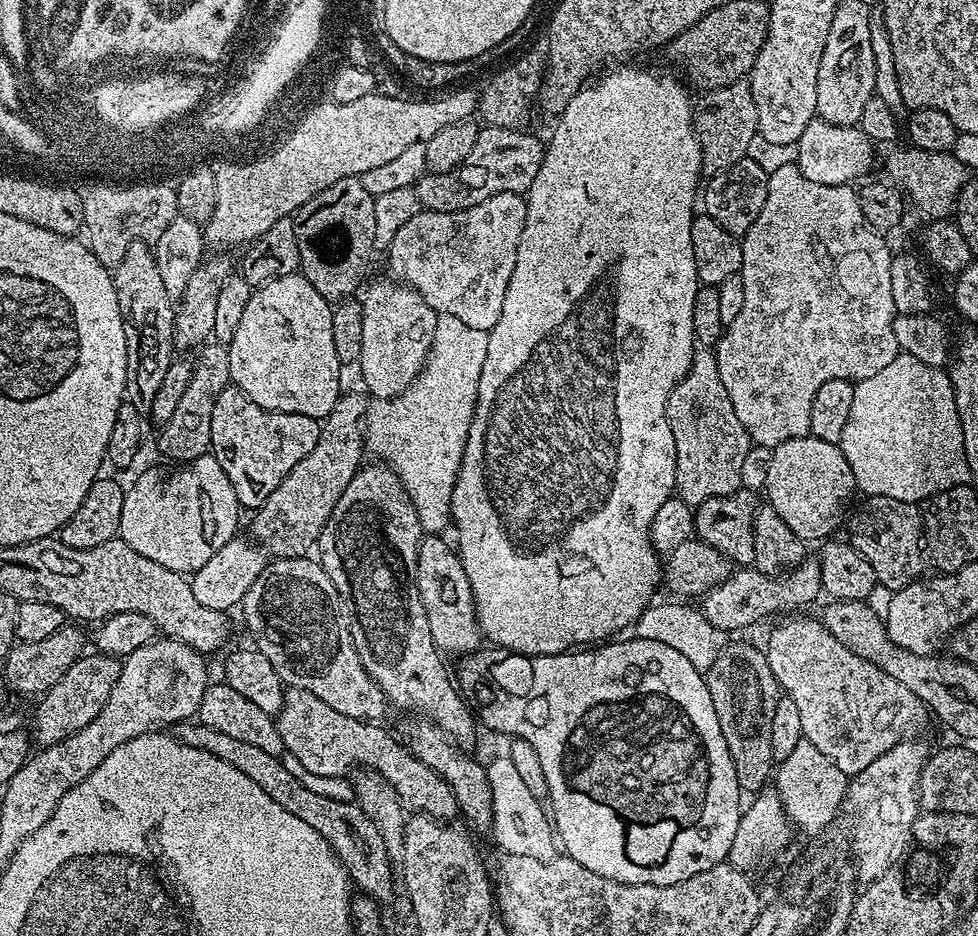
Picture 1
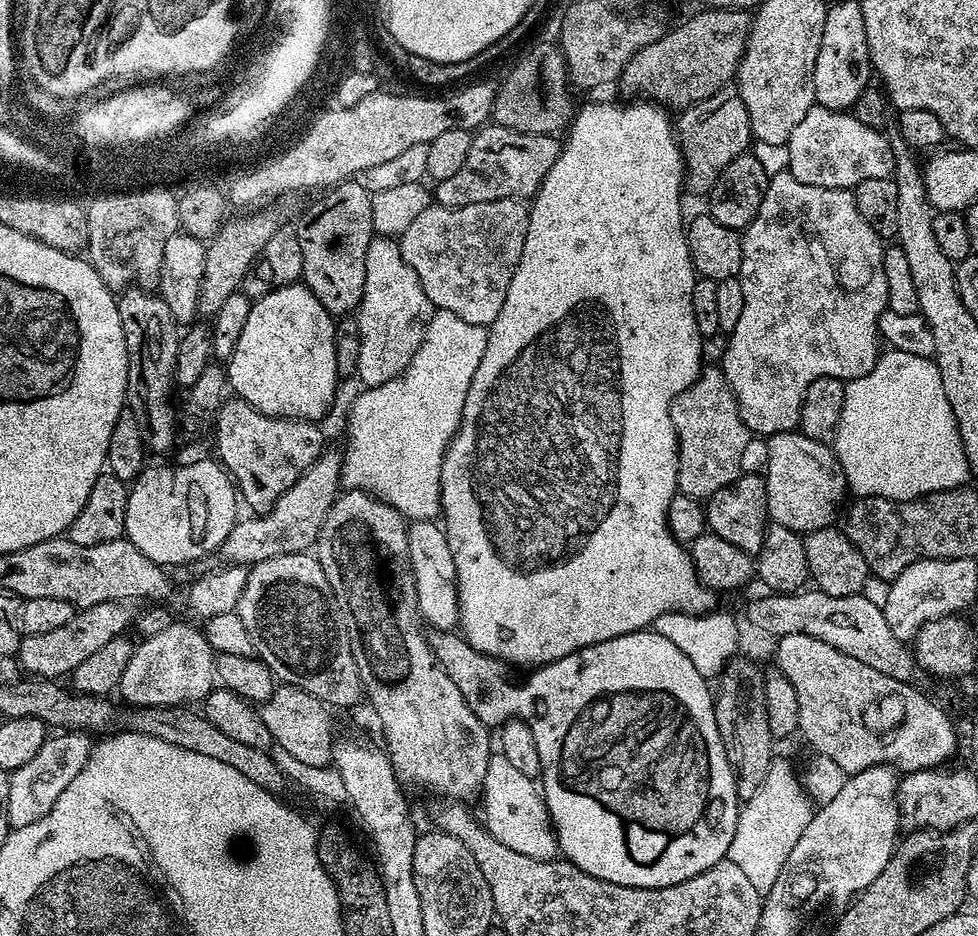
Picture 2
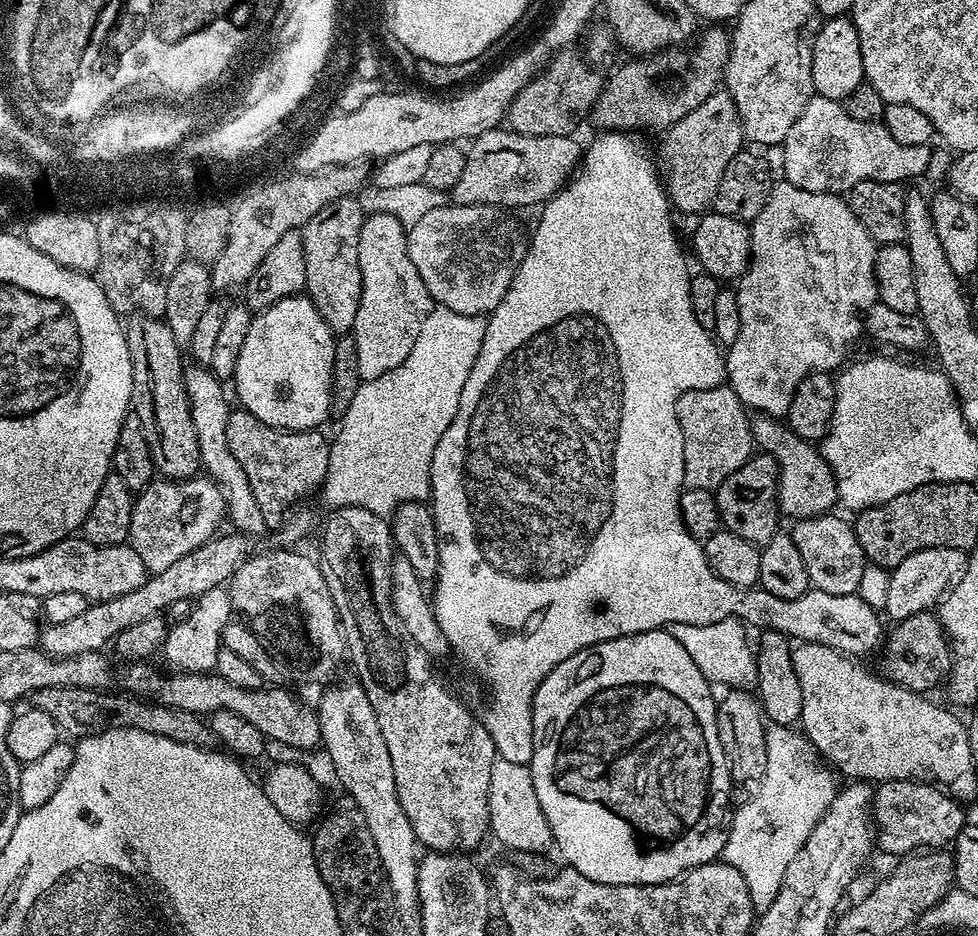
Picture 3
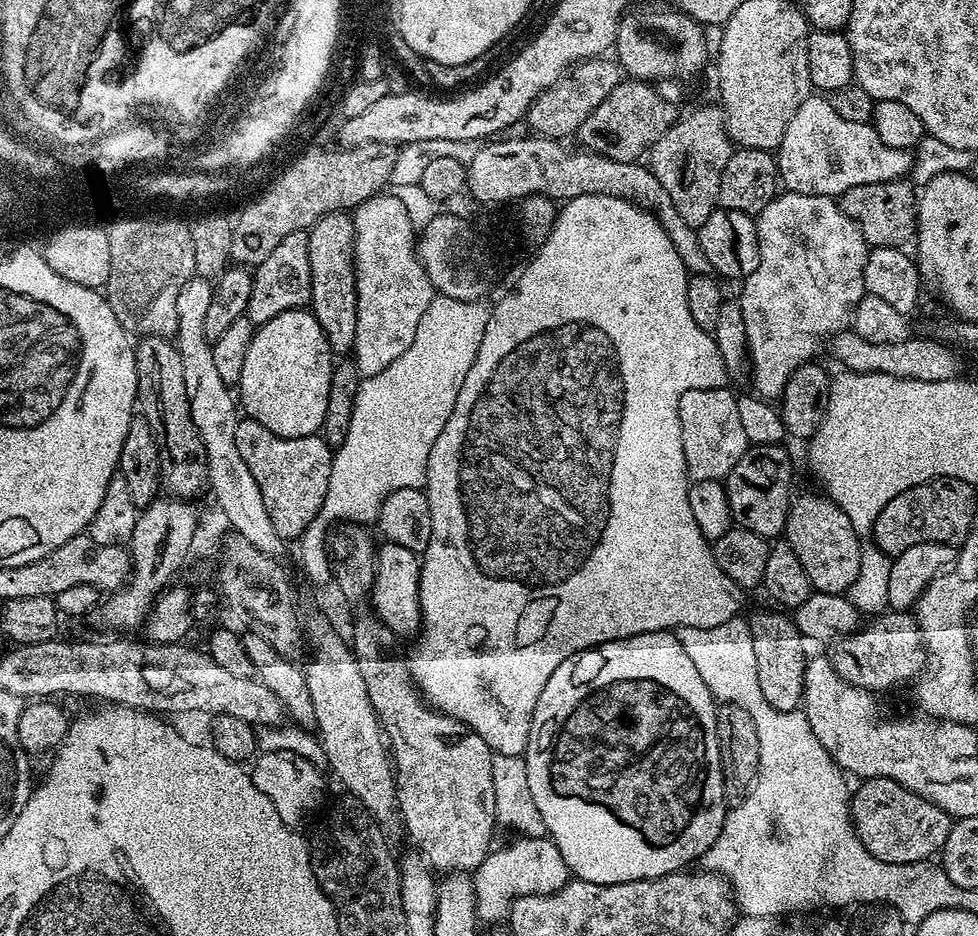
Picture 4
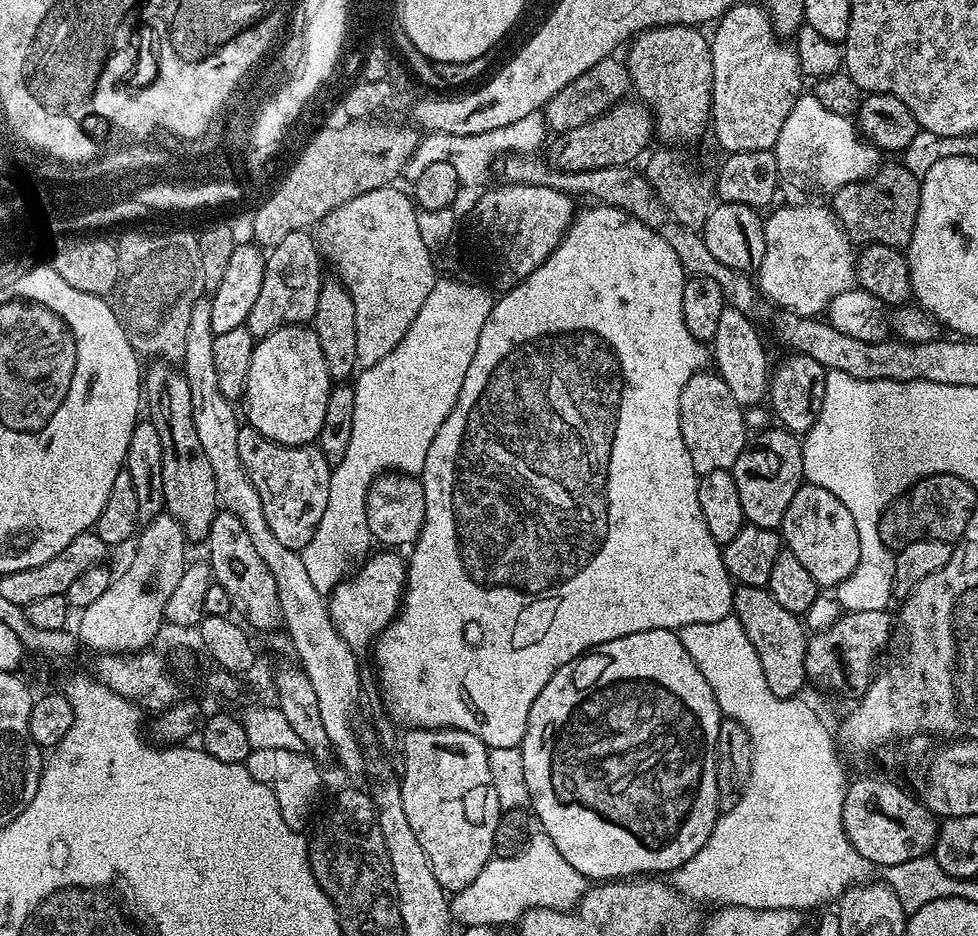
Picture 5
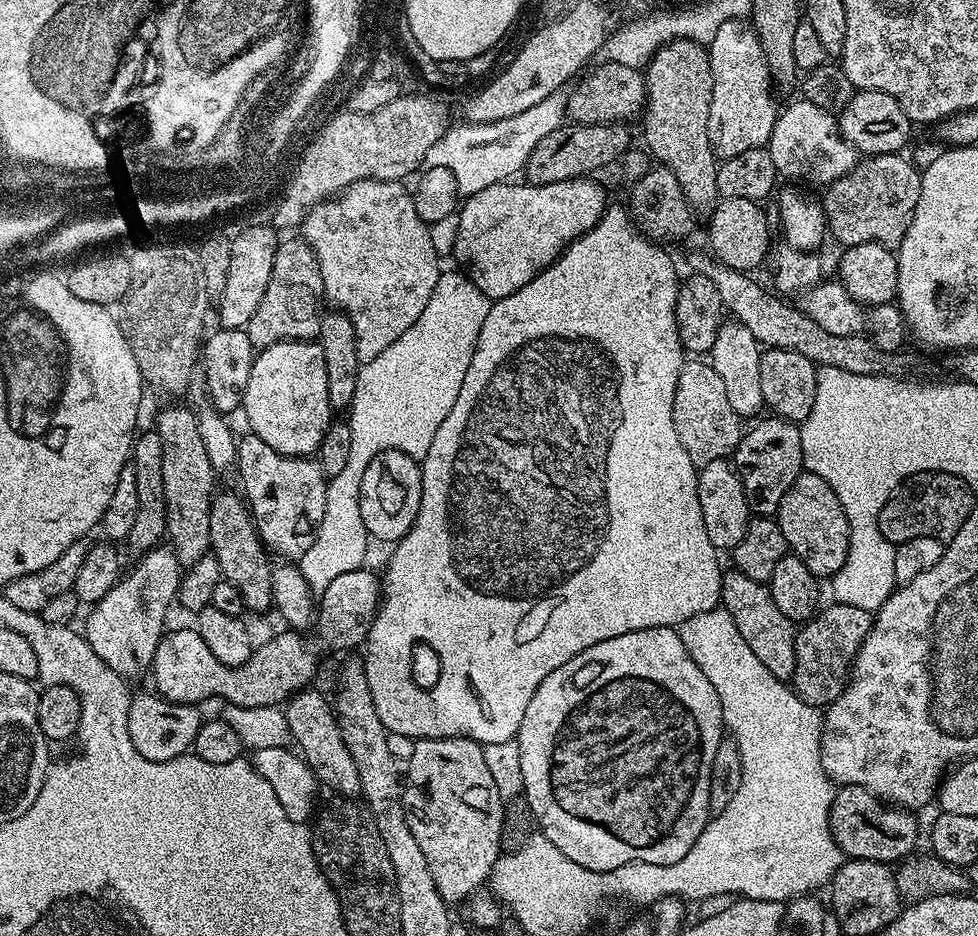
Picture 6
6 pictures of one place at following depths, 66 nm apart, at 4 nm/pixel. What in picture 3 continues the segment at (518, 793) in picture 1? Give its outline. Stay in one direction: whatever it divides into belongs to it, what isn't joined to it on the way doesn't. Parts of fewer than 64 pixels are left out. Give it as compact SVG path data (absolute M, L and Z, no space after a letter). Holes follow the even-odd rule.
M497 759L490 766L488 787L488 827L500 844L516 852L544 852L553 847L550 822L542 814L538 793L534 791L534 778L529 765Z

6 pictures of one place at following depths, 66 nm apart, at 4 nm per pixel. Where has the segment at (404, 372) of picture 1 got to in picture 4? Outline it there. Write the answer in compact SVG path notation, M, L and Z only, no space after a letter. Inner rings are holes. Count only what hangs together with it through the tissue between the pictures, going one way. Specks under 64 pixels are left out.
M384 195L372 196L366 202L359 204L351 213L352 225L356 231L356 293L358 294L358 330L354 334L351 355L361 377L382 374L382 370L386 370L386 366L390 366L394 358L402 358L402 354L406 354L406 346L414 342L414 334L418 334L418 322L422 322L422 314L426 314L426 306L430 306L434 295L430 278L426 278L426 270L416 252L417 229L412 227L410 218L396 195Z

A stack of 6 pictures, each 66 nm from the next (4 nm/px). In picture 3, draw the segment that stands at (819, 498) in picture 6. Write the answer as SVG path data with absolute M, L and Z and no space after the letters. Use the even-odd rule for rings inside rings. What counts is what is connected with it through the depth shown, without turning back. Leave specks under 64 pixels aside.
M825 514L797 519L790 528L794 538L794 546L798 546L798 554L802 554L802 562L806 562L806 574L812 588L822 590L826 594L856 595L858 582L862 582L862 570L866 566L866 557L862 546L856 541L856 529L840 516Z

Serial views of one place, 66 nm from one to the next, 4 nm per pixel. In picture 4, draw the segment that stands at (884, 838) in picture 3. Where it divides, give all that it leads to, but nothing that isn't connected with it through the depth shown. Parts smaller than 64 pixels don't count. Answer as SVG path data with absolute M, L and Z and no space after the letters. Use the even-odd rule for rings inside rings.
M879 776L869 780L861 779L857 784L860 785L857 788L855 785L850 796L851 820L862 846L874 858L881 859L882 862L904 864L927 860L939 853L940 847L946 842L946 834L950 834L952 829L953 817L948 816L946 810L942 810L938 806L934 806L934 802L906 790L890 778Z

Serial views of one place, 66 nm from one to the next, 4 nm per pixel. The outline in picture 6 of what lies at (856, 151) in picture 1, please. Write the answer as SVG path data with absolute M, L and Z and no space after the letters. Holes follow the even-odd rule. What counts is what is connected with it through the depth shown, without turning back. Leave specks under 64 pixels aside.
M809 100L798 101L781 109L774 130L767 144L768 153L781 177L812 182L827 186L845 176L858 162L858 154L852 145L841 138L835 115L814 106Z

